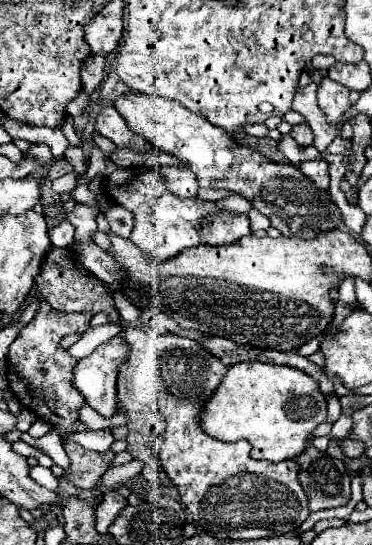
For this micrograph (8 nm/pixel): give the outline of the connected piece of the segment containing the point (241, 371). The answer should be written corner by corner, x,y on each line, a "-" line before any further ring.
243,361
227,369
221,385
207,399
199,415
199,425
207,435
219,441
249,441
253,459
285,461
295,459
305,451
307,437
325,421
325,415
325,397
321,395
317,381
307,373
285,365

